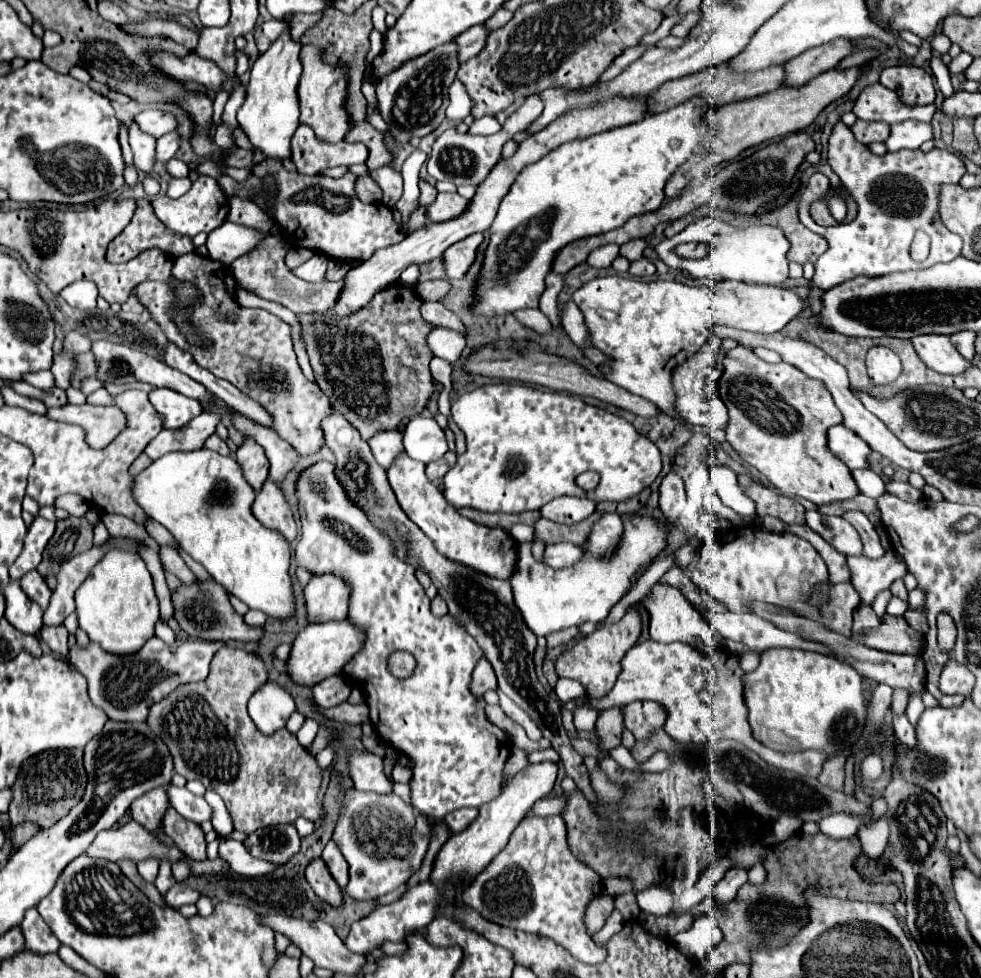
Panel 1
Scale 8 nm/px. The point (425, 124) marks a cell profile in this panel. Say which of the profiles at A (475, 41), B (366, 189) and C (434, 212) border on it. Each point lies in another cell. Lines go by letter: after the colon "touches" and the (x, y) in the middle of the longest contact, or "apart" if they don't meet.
A: touches (456, 52)
B: apart
C: apart

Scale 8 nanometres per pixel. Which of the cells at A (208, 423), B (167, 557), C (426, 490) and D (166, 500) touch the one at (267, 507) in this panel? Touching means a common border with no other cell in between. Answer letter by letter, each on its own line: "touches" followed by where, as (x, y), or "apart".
A: apart
B: apart
C: apart
D: touches (257, 519)

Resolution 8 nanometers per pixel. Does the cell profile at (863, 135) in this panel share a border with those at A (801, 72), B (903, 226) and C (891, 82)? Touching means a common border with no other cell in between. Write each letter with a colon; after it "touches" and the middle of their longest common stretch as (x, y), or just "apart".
A: apart
B: touches (856, 139)
C: apart

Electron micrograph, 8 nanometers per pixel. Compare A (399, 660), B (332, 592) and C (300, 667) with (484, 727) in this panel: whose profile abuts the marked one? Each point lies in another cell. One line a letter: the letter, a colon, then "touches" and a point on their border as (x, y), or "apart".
A: touches (392, 673)
B: touches (343, 581)
C: touches (361, 644)

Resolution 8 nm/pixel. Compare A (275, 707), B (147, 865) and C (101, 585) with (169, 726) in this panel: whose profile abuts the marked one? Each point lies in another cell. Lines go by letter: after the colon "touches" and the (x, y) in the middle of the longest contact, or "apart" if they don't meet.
A: touches (253, 721)
B: apart
C: apart

